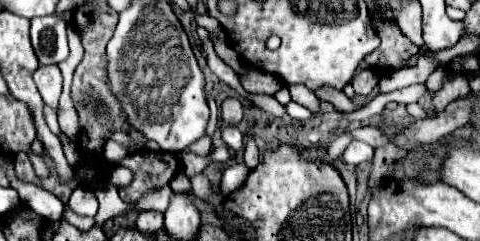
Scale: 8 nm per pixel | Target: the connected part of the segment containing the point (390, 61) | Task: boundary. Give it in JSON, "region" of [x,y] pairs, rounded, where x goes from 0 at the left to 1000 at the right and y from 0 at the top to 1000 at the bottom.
{"region":[[[804,66],[775,75],[775,116],[792,149],[796,183],[771,232],[758,241],[771,290],[783,290],[788,307],[804,315],[833,282],[846,282],[842,257],[871,224],[871,199]]]}

